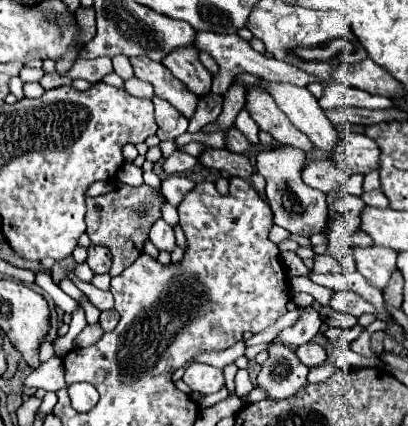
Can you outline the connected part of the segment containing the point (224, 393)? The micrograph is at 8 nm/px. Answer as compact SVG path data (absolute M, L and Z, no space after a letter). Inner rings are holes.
M224 385L219 392L204 396L204 398L199 404L201 407L204 408L211 407L212 405L215 405L216 403L224 400L227 396L228 396L228 389Z

